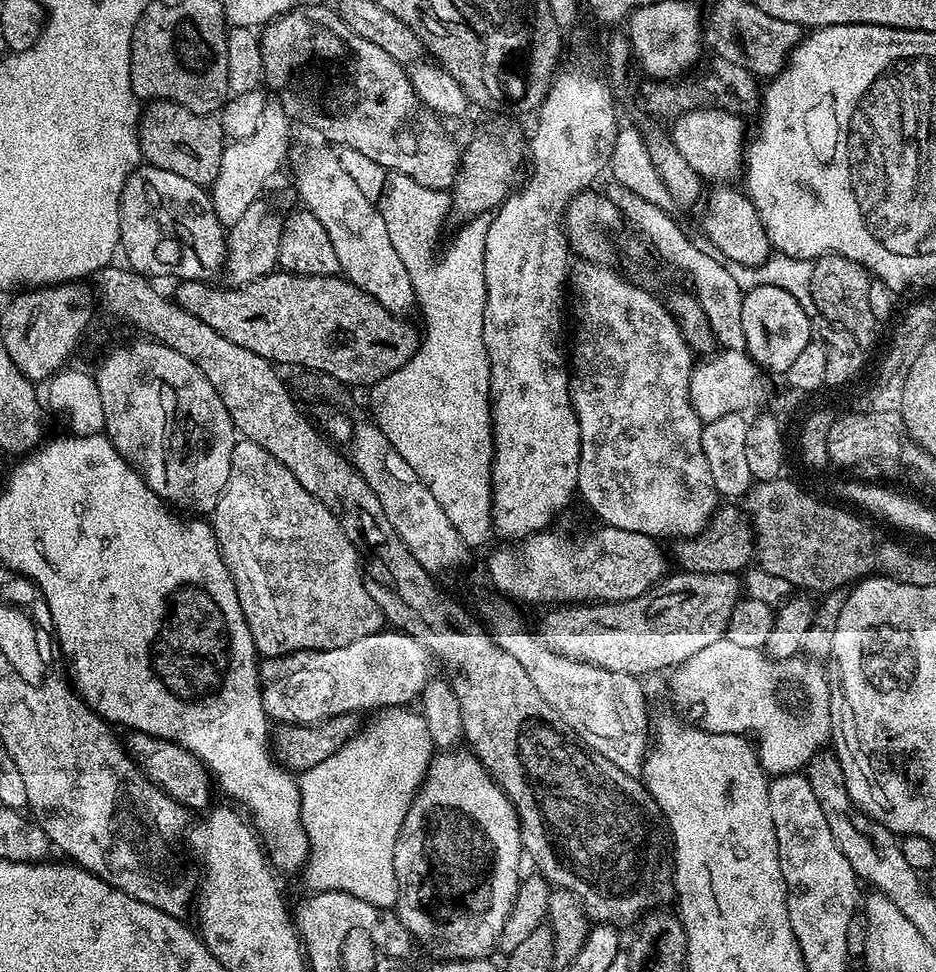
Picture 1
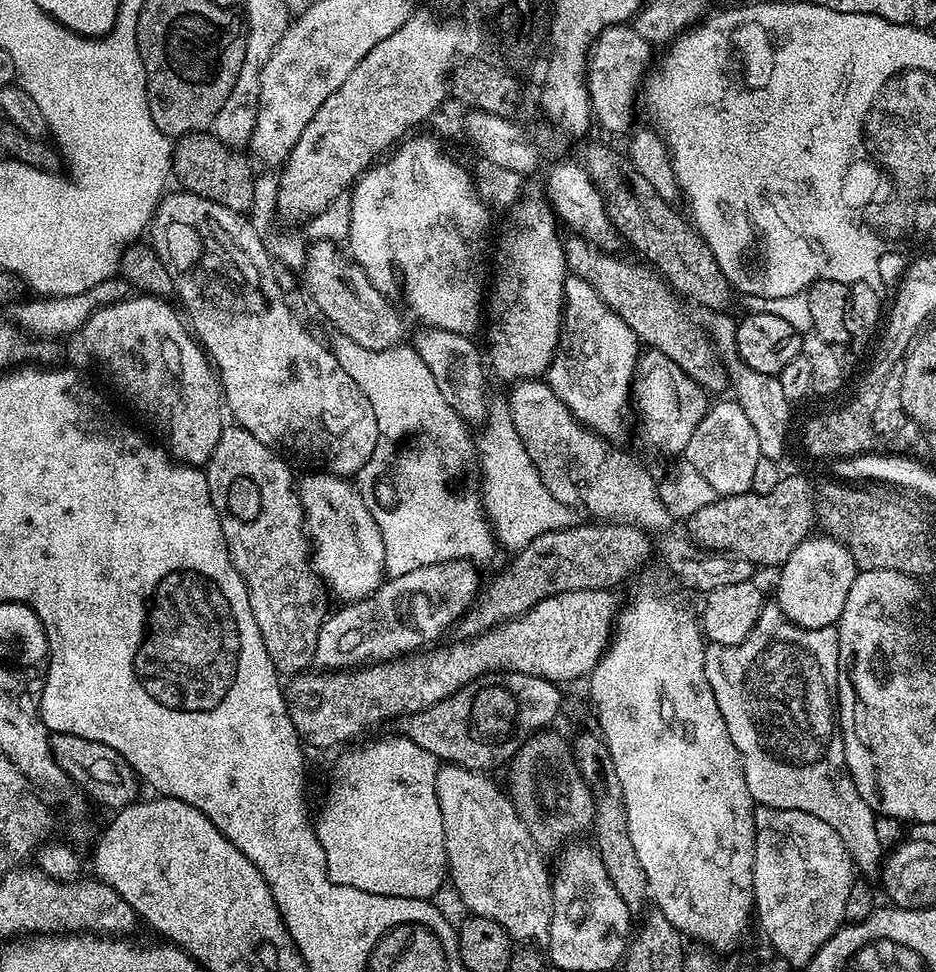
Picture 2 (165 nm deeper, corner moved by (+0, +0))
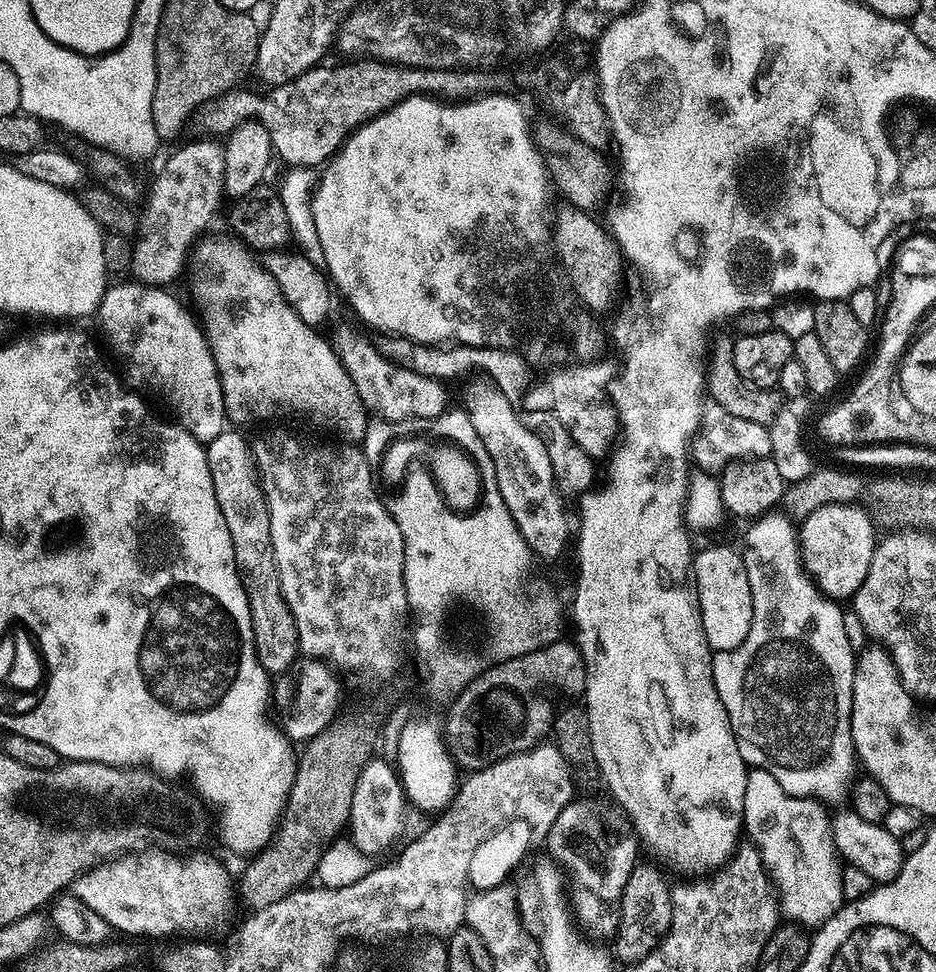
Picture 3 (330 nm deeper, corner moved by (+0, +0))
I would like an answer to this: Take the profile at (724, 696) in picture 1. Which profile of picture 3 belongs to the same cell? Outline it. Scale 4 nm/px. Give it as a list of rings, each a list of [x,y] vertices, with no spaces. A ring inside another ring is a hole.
[[[773,510],[749,523],[752,525],[749,526],[748,533],[744,536],[742,555],[746,566],[746,578],[750,578],[750,594],[754,598],[750,634],[746,634],[742,646],[729,652],[717,652],[713,655],[712,677],[714,686],[718,690],[718,698],[722,698],[722,706],[726,706],[728,721],[732,727],[732,733],[736,736],[738,750],[742,754],[744,763],[759,768],[761,773],[768,775],[769,772],[776,779],[776,784],[781,788],[784,796],[813,796],[828,806],[836,806],[849,799],[852,781],[858,772],[858,757],[852,741],[852,695],[854,694],[854,674],[858,656],[855,651],[852,653],[852,644],[848,641],[848,628],[844,625],[844,612],[840,609],[843,607],[833,597],[824,595],[817,588],[816,581],[805,571],[797,525],[791,515],[781,512]]]

